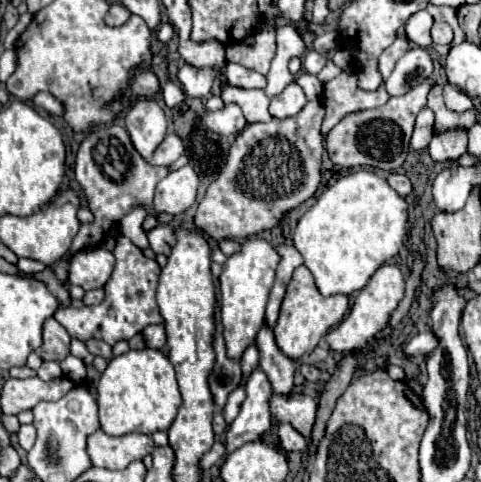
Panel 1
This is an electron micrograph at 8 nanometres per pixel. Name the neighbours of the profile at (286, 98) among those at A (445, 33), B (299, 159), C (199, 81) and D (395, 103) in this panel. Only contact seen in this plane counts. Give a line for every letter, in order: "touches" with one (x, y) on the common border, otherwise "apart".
A: apart
B: touches (290, 116)
C: apart
D: apart

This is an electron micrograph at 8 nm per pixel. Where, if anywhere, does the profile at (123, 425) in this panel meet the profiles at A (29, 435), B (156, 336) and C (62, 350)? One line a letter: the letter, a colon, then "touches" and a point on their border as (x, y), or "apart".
A: apart
B: touches (154, 348)
C: apart

